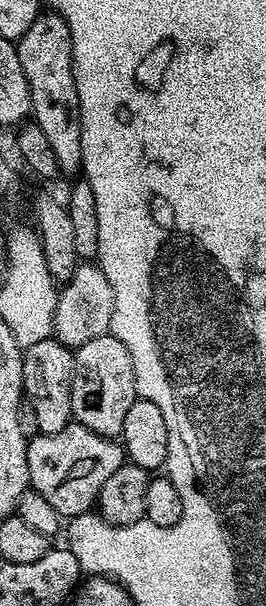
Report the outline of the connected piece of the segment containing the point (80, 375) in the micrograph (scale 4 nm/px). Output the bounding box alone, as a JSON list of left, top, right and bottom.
[71,333,138,437]

